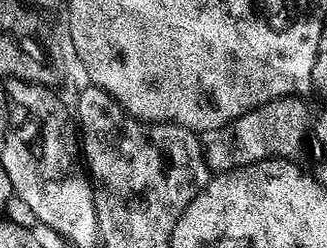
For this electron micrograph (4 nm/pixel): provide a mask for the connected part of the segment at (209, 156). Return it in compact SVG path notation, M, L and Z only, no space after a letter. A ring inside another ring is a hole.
M300 96L270 100L214 131L209 137L212 139L204 146L204 162L213 175L218 175L258 160L292 158L299 152L307 134L309 137L308 106Z

